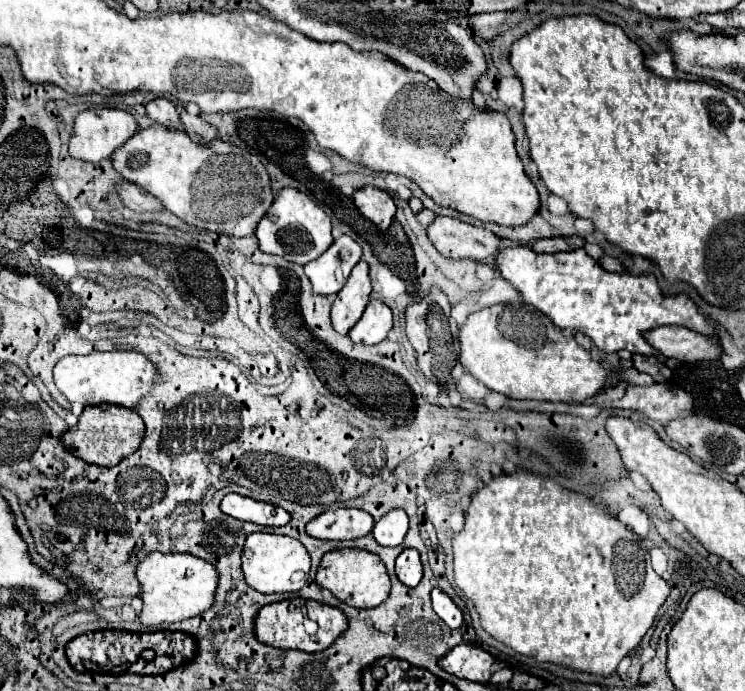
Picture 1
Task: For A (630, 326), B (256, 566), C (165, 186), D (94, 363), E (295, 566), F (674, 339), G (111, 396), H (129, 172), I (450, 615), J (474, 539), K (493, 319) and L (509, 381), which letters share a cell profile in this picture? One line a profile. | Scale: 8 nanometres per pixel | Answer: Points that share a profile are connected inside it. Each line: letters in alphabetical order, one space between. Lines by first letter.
A
B E
C H
D G
F
I
J
K L

